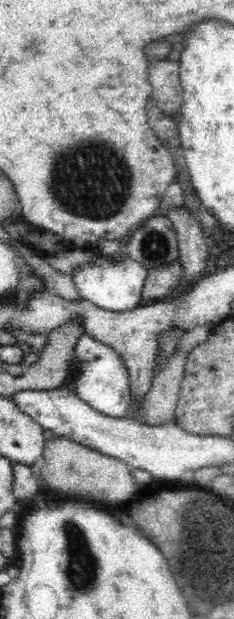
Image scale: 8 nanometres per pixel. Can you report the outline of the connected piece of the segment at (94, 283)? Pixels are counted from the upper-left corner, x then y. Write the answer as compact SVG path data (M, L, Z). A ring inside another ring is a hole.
M123 251L121 256L100 256L93 258L91 262L87 262L83 266L73 268L71 278L79 295L85 301L89 301L103 310L120 313L138 306L148 272L149 270L143 264L136 262Z

